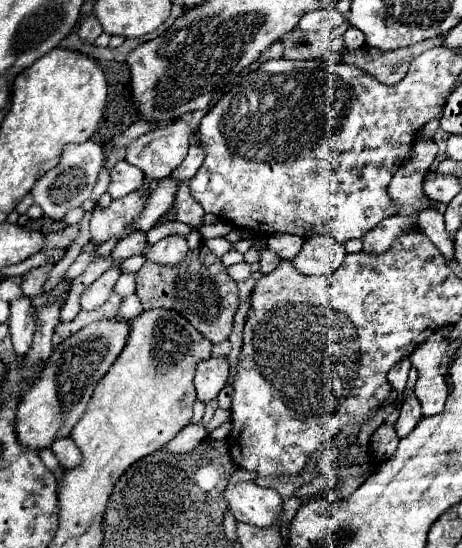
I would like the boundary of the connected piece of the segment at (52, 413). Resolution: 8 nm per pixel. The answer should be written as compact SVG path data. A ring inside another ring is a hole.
M120 318L96 320L66 338L58 348L54 348L52 356L46 362L46 368L40 372L38 380L24 392L24 398L20 402L16 432L18 440L24 446L32 450L42 450L50 448L52 440L70 436L70 430L84 414L98 380L110 370L110 366L124 350L130 326L130 320Z

